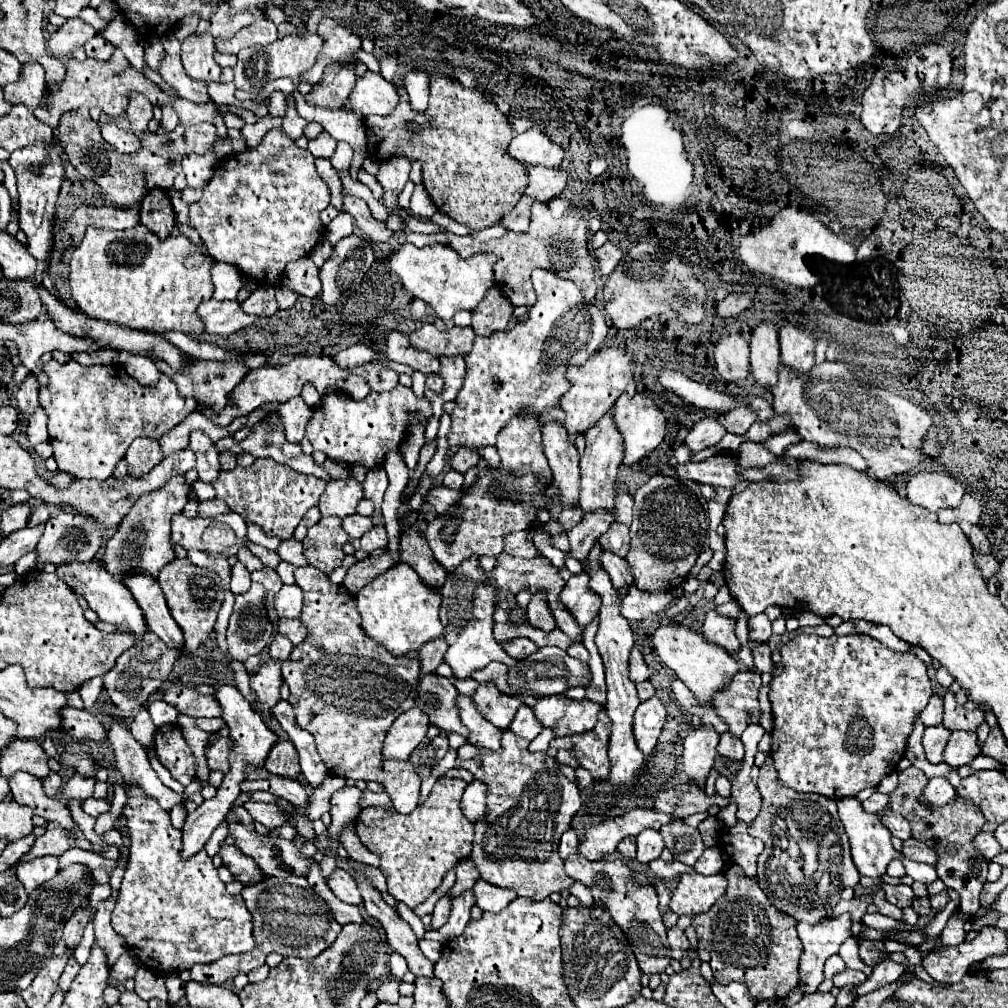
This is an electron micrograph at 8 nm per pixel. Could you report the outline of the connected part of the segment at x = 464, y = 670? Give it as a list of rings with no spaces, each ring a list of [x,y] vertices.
[[[472,556],[470,560],[462,562],[460,568],[448,574],[446,584],[442,586],[442,606],[440,606],[440,620],[444,624],[444,640],[448,642],[448,652],[444,656],[444,662],[452,668],[454,676],[460,680],[466,680],[472,676],[472,672],[486,668],[492,660],[500,660],[504,664],[512,664],[514,658],[510,658],[502,646],[492,636],[492,614],[494,614],[494,586],[488,580],[488,574],[478,568],[478,558]]]

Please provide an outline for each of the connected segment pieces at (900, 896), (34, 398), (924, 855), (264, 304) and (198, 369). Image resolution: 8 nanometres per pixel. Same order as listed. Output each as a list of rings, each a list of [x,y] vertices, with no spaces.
[[[884,884],[882,886],[884,892],[886,892],[886,900],[896,904],[898,908],[906,908],[912,904],[912,898],[914,898],[914,892],[910,886],[906,884],[898,884],[898,886],[892,886],[892,884]]]
[[[36,376],[26,378],[24,384],[16,390],[14,398],[16,398],[16,408],[24,416],[34,414],[34,410],[38,408],[38,382],[36,382]]]
[[[910,838],[910,846],[902,848],[902,856],[908,858],[908,860],[926,862],[926,864],[936,864],[936,860],[938,860],[936,852],[930,846],[926,846],[924,842],[916,840],[916,838]]]
[[[264,286],[264,288],[254,290],[240,306],[246,314],[254,314],[254,316],[272,316],[272,314],[276,314],[278,304],[274,300],[274,288]]]
[[[190,358],[190,366],[178,374],[174,374],[174,370],[170,366],[166,366],[164,362],[156,362],[158,370],[164,372],[166,376],[170,376],[172,380],[176,380],[178,384],[178,392],[182,396],[192,396],[200,408],[208,408],[214,412],[220,412],[226,404],[228,404],[228,394],[232,392],[232,388],[246,376],[246,366],[238,360],[226,360],[226,362],[206,362],[206,360],[196,360]]]

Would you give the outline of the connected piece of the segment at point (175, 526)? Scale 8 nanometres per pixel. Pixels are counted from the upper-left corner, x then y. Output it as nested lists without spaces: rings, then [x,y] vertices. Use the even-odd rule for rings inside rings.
[[[184,514],[172,516],[172,542],[186,550],[200,550],[200,536],[214,518],[186,518]]]

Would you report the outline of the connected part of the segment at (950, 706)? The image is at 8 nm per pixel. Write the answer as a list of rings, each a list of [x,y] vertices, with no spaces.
[[[948,690],[944,696],[944,722],[942,726],[948,730],[966,730],[966,732],[976,732],[978,726],[984,722],[986,714],[982,710],[976,712],[966,712],[956,700],[954,694]]]

